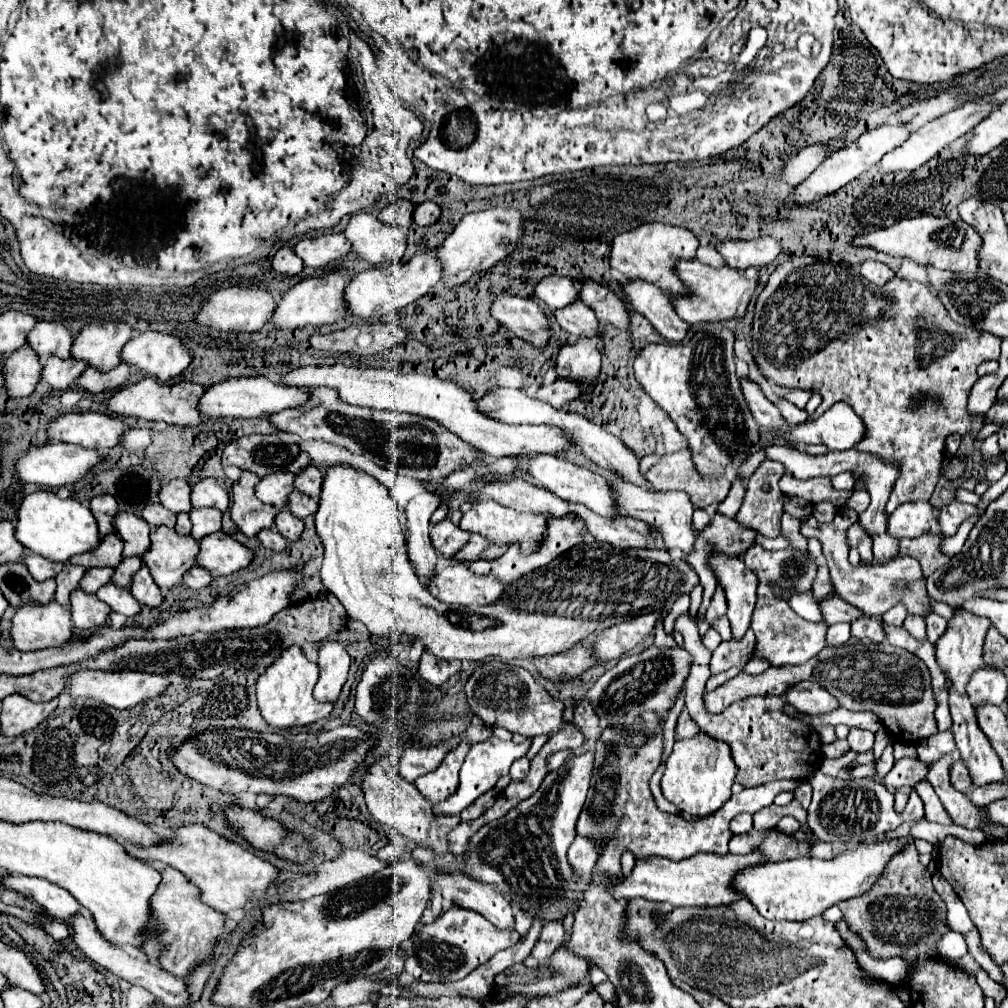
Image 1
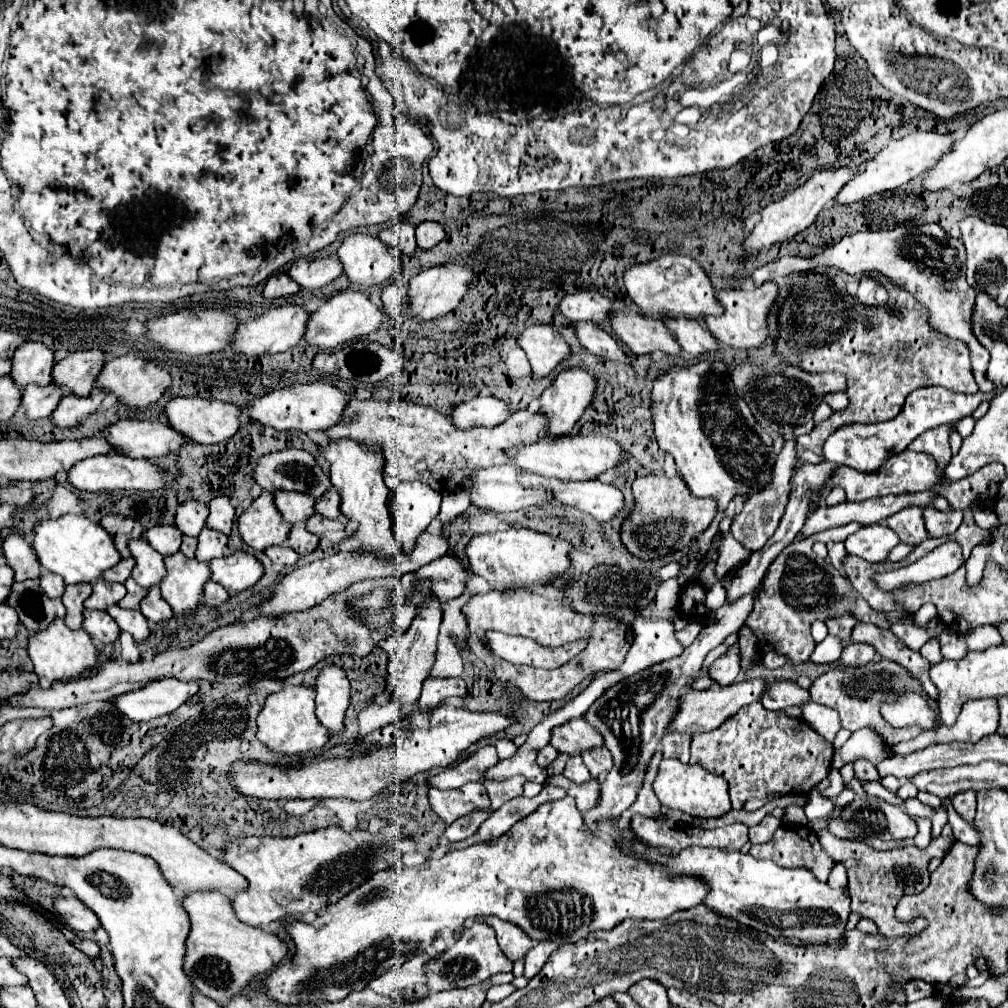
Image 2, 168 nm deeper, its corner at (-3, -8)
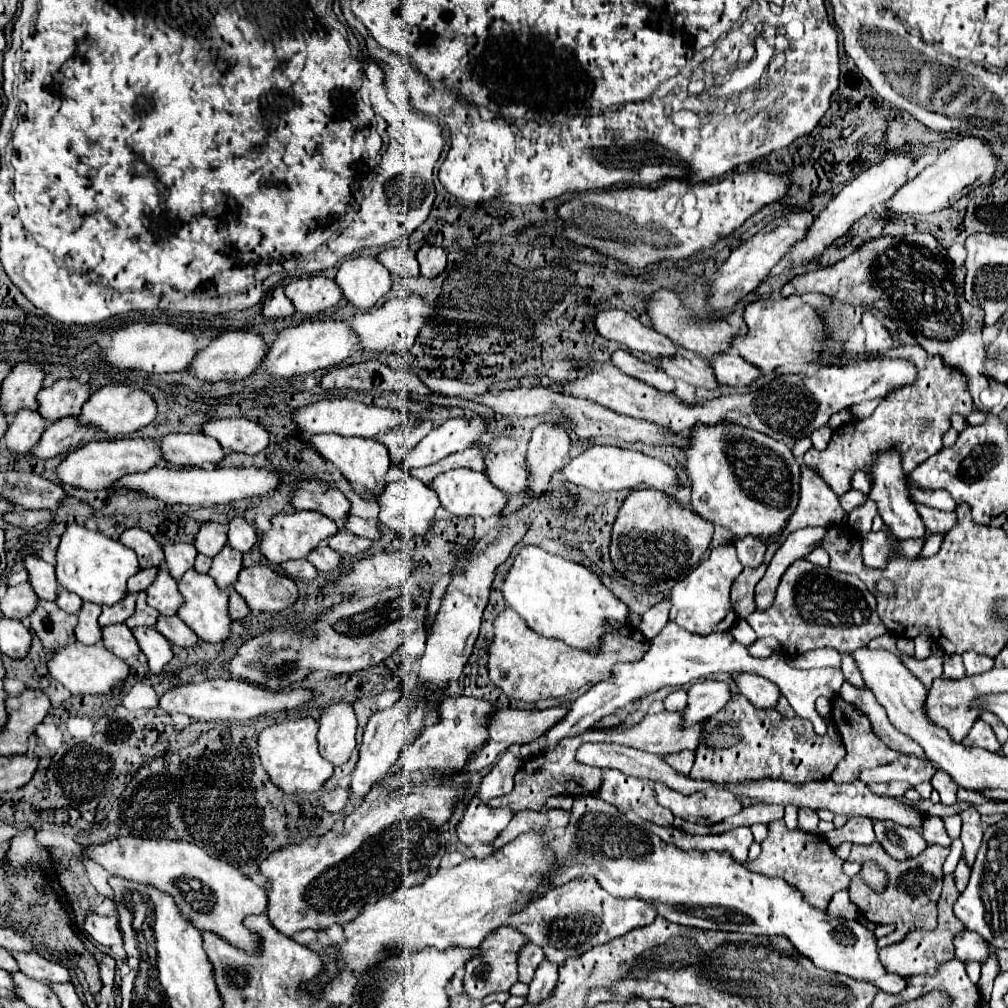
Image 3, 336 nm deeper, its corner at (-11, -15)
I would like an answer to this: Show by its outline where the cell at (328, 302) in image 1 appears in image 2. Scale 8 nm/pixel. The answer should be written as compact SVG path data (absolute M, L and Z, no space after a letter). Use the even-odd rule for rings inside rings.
M287 304L287 306L269 308L263 316L239 324L233 338L233 346L237 352L243 352L247 356L285 352L303 340L303 328L307 328L307 316L309 310L305 304Z

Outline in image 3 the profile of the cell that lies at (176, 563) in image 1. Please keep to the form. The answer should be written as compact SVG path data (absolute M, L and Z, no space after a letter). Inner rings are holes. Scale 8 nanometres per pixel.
M195 569L187 571L183 575L183 579L179 581L179 591L185 599L183 607L179 609L179 617L181 621L185 621L197 635L201 641L205 643L223 643L227 639L231 639L233 631L231 631L231 617L229 617L229 595L225 591L219 591L215 581L209 575L201 575Z

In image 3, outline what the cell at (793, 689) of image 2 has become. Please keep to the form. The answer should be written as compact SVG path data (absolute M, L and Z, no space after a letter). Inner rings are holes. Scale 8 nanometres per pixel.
M733 673L733 681L739 693L743 693L755 707L767 709L777 705L777 699L781 695L779 687L775 687L765 677L753 675L753 673Z

